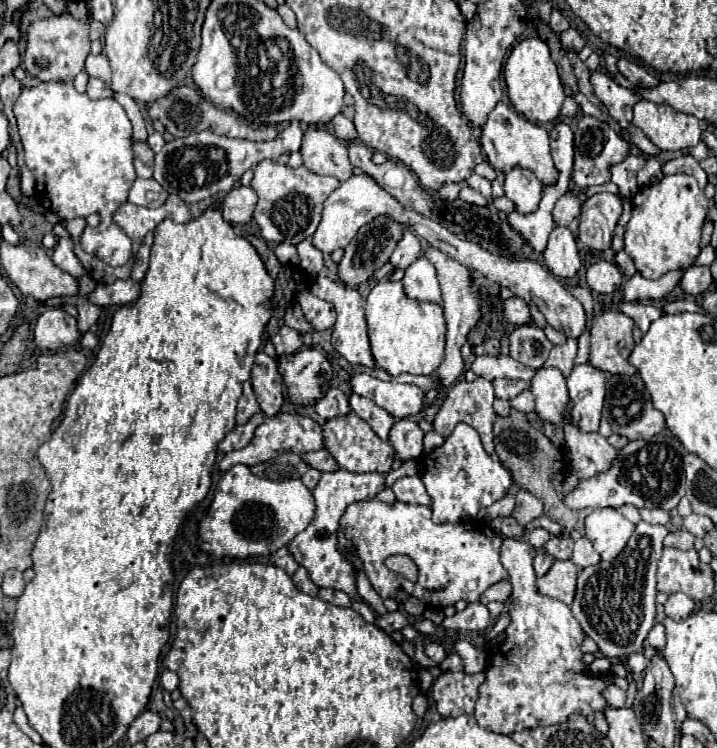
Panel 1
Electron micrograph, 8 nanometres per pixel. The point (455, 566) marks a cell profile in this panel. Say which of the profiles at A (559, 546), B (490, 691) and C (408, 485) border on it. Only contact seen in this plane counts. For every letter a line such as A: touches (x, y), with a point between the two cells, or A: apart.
A: apart
B: touches (500, 560)
C: touches (412, 503)

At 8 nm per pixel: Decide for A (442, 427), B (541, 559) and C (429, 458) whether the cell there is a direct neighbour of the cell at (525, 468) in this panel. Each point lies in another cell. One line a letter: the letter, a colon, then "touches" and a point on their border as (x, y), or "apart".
A: touches (493, 436)
B: apart
C: touches (506, 469)

